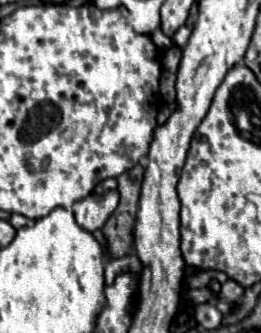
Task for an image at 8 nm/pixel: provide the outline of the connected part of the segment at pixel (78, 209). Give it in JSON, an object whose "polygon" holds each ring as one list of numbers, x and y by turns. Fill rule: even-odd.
{"polygon":[[113,189,113,191,105,191,103,195,91,193,89,197,77,201,73,205,73,213,83,229,95,231,105,225,105,221,115,213,117,205,119,205,119,191]]}

